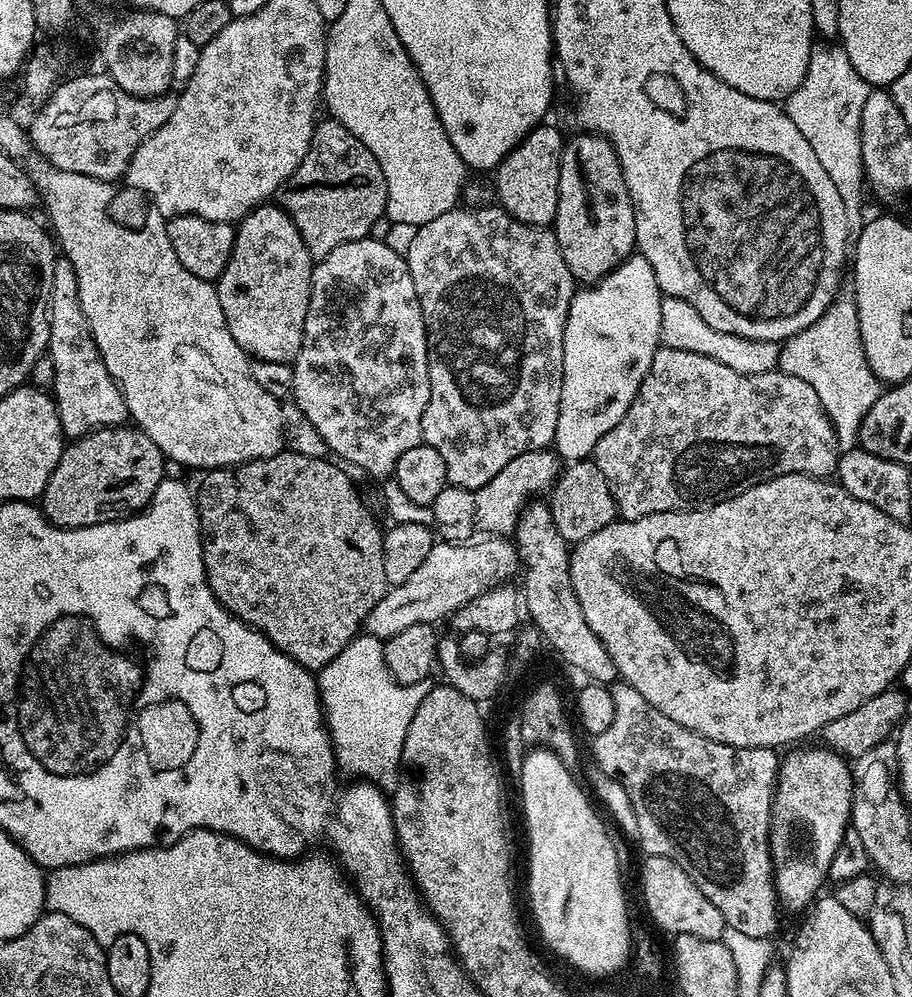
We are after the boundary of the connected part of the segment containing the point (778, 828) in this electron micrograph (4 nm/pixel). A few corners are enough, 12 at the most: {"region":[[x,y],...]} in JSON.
{"region":[[785,755],[768,831],[776,899],[821,895],[852,818],[849,761]]}

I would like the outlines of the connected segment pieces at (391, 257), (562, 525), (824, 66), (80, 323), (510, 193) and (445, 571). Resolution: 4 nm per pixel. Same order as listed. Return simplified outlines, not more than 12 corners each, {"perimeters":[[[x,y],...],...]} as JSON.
{"perimeters":[[[391,243],[315,261],[291,399],[388,478],[422,442],[428,328]],[[569,463],[552,486],[558,534],[572,546],[618,516],[606,474]],[[817,47],[790,122],[866,223],[860,123],[869,84],[843,48]],[[57,259],[47,355],[65,437],[129,419]],[[541,122],[494,169],[520,224],[556,223],[566,143]],[[508,538],[436,542],[364,619],[379,640],[447,621],[518,572]]]}

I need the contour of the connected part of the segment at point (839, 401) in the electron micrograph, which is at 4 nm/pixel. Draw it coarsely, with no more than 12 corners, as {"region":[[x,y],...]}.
{"region":[[856,297],[780,344],[778,368],[818,394],[840,451],[857,447],[882,381]]}

